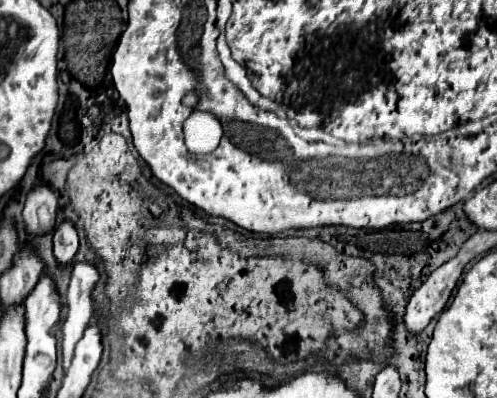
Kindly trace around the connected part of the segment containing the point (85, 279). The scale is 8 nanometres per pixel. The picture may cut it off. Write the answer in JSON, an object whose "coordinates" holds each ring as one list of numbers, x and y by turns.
{"coordinates":[[75,260,71,268,71,282,67,290,67,322,63,324,63,366,67,370,73,348,83,336,87,320,93,312,93,290,101,274,95,262]]}

